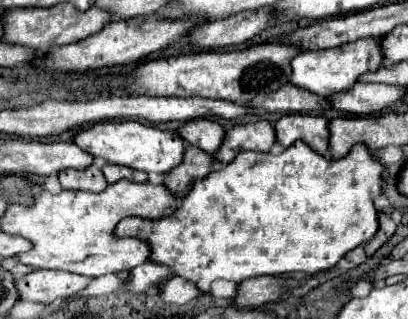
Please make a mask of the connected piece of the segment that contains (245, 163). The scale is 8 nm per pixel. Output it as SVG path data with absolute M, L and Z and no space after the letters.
M294 142L290 148L286 148L280 154L262 154L262 152L240 152L236 154L236 158L232 162L228 162L226 166L210 172L206 178L202 178L200 182L194 182L192 190L184 196L184 200L180 202L178 210L172 216L160 218L160 220L142 220L142 218L124 218L116 230L114 236L116 238L138 238L144 240L150 246L150 260L156 264L164 264L172 270L174 276L186 278L190 282L194 282L198 286L200 292L208 292L210 284L218 278L224 280L234 280L234 282L242 282L254 276L264 276L264 274L286 274L286 272L306 272L306 274L316 274L320 270L328 270L332 268L346 252L354 250L356 246L366 244L378 230L378 212L374 210L374 196L378 196L382 192L382 170L384 166L370 154L370 150L364 144L356 144L352 146L352 150L340 158L340 160L324 160L324 156L316 154L314 150L310 150L304 142Z

